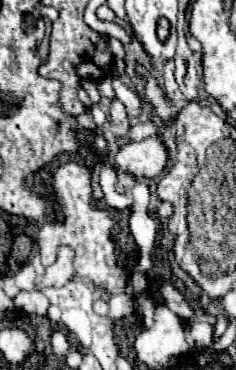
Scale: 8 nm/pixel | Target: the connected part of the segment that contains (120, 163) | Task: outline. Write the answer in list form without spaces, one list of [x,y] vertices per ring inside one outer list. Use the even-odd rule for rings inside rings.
[[[157,136],[143,142],[129,142],[113,156],[113,164],[119,172],[135,178],[155,178],[167,164],[167,150]]]

